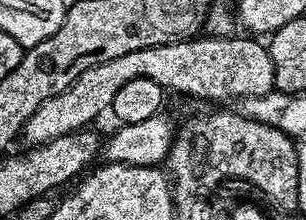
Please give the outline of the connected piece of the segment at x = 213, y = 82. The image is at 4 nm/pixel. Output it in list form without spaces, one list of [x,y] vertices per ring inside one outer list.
[[[238,35],[204,36],[184,41],[173,41],[170,45],[156,45],[155,47],[143,47],[139,51],[127,51],[127,55],[119,55],[119,59],[111,59],[107,63],[87,67],[87,71],[83,71],[83,75],[79,75],[79,79],[75,79],[75,83],[71,83],[59,95],[47,99],[47,103],[43,103],[39,107],[39,111],[35,111],[35,115],[31,115],[31,119],[27,119],[23,130],[24,140],[29,140],[28,144],[33,147],[46,145],[49,141],[67,137],[71,133],[92,126],[89,124],[104,109],[106,112],[112,106],[115,95],[119,92],[119,87],[123,87],[123,83],[128,83],[131,79],[155,79],[155,83],[159,83],[166,91],[174,89],[175,92],[186,93],[189,97],[202,97],[205,101],[217,101],[213,103],[224,102],[221,101],[224,97],[244,99],[274,92],[275,67],[271,67],[271,55],[268,48],[262,42],[261,45],[257,42],[260,40],[249,35],[241,35],[245,37],[237,37]]]

